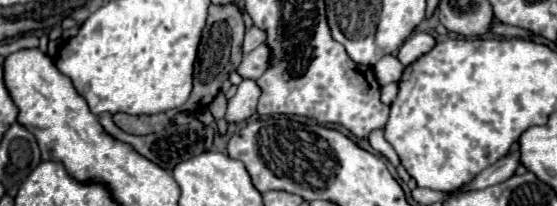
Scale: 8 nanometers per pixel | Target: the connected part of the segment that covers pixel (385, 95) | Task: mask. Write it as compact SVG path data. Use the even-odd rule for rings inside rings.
M384 84L384 86L380 86L380 100L384 104L392 104L396 94L398 94L398 84Z

